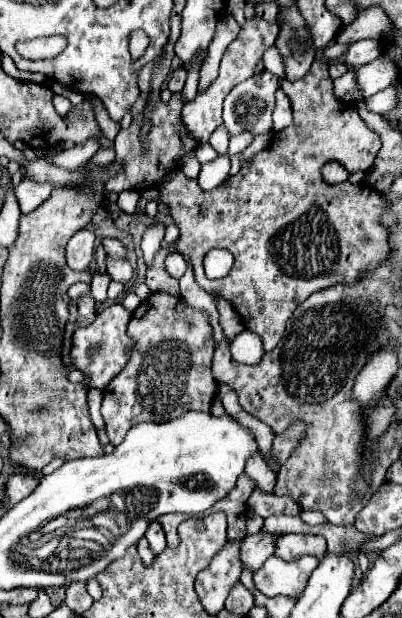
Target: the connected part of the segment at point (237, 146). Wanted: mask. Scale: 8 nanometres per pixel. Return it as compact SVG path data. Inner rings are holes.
M239 134L229 140L229 152L243 152L253 142L253 134Z

